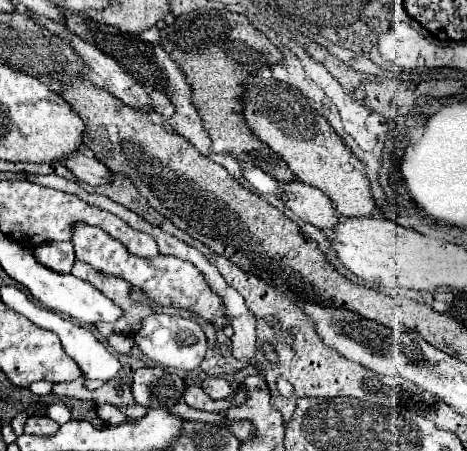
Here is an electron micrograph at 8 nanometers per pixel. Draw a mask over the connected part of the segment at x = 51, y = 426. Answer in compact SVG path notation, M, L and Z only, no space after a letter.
M28 417L24 425L24 433L36 433L36 435L50 435L58 431L58 423L54 423L50 417Z

